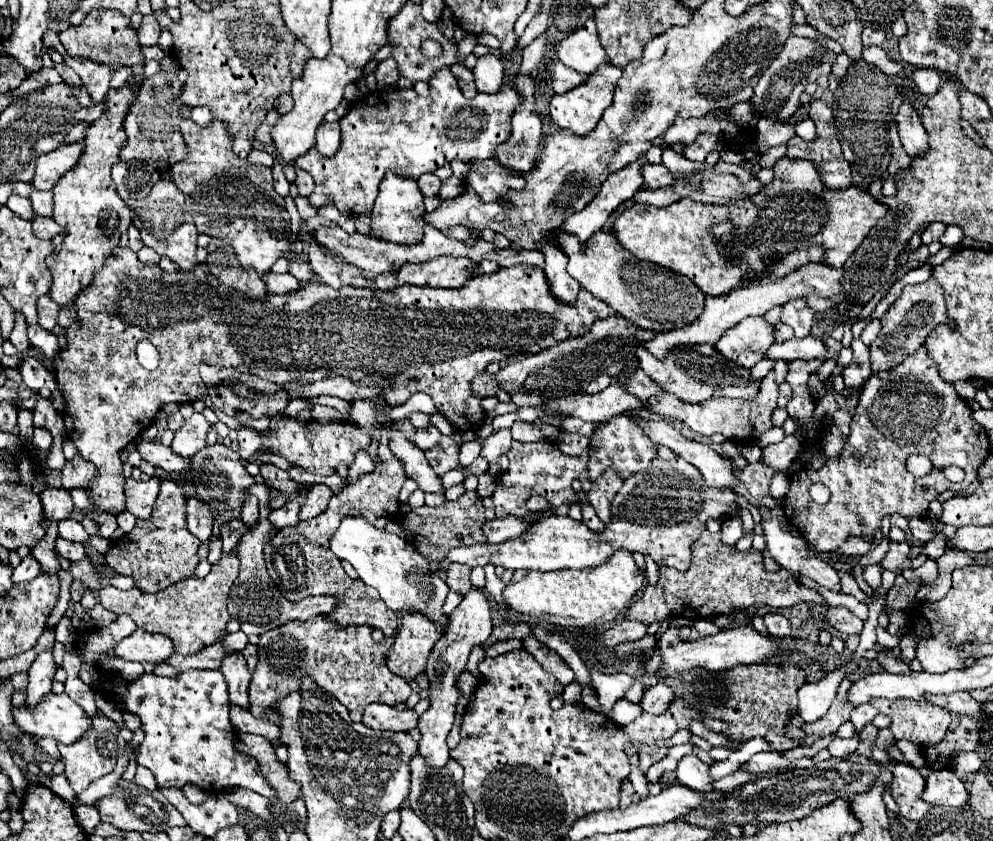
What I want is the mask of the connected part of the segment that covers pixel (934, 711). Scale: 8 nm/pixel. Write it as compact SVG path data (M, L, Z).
M872 699L870 705L892 719L890 731L896 741L908 739L920 747L938 745L950 725L950 713L928 701Z

